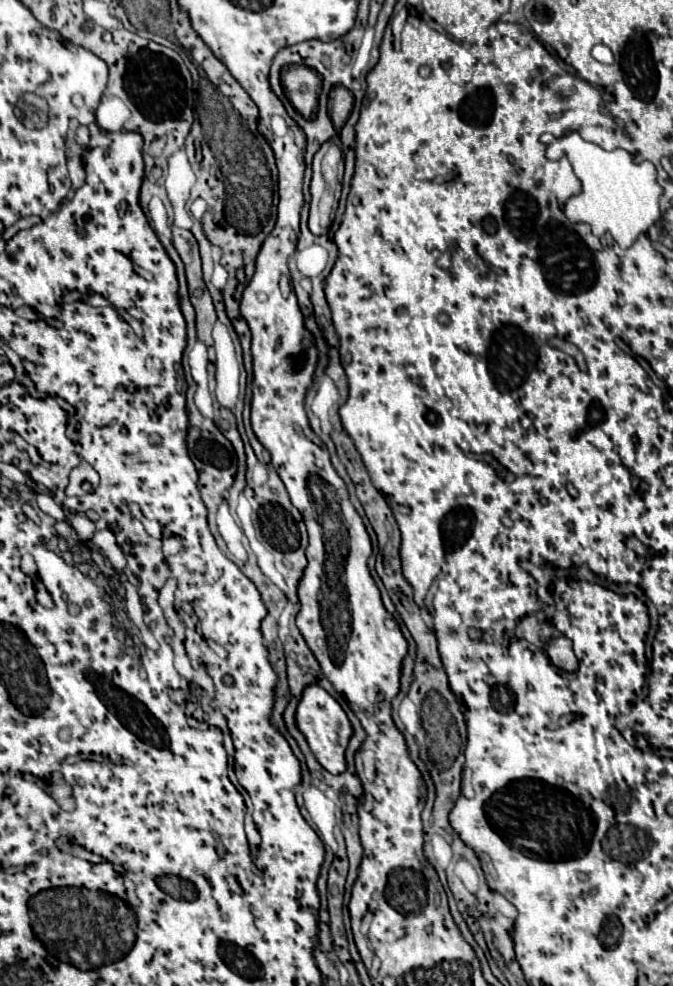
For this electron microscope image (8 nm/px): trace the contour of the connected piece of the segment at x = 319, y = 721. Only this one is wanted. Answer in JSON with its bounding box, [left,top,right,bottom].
[297,686,353,774]

